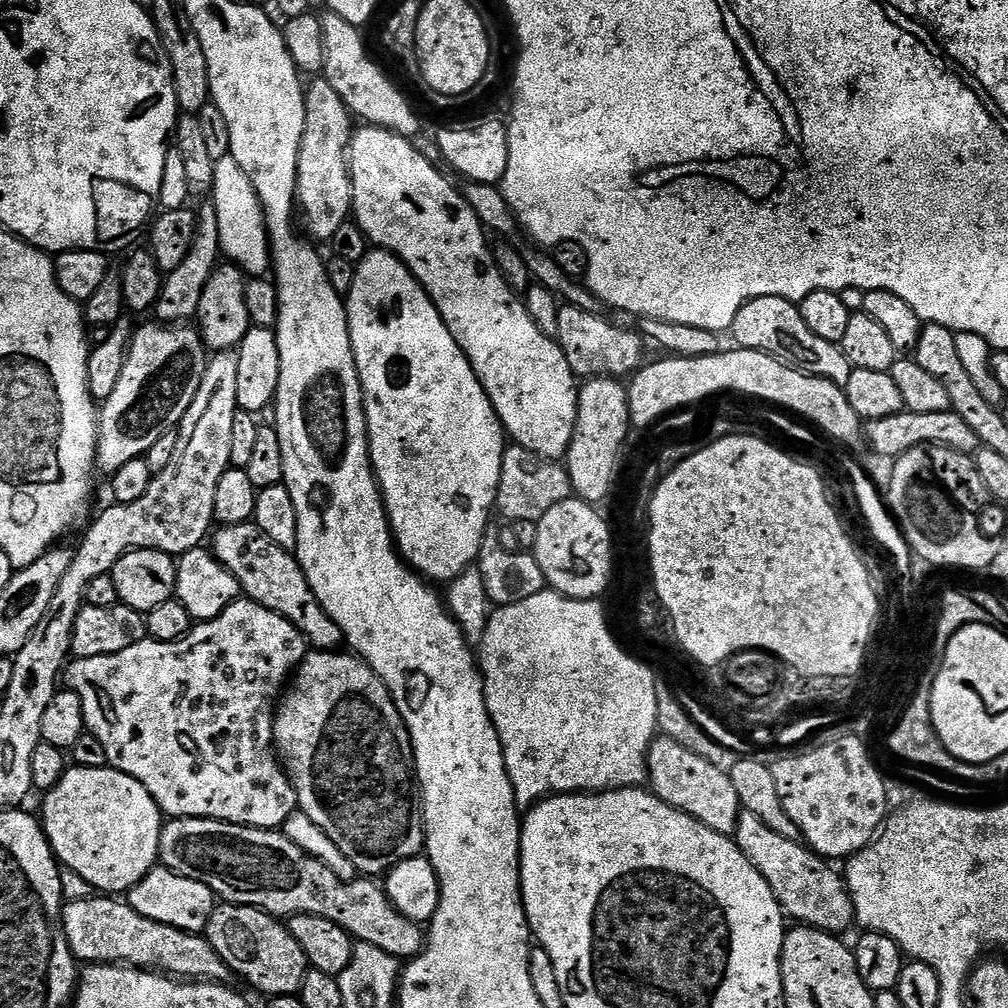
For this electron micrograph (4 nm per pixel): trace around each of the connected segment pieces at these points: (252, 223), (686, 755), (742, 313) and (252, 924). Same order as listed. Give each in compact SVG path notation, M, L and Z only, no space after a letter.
M230 154L216 162L210 203L218 214L218 238L223 259L235 264L245 277L263 277L267 273L264 271L270 268L270 237L264 224L264 208L250 178L246 178Z
M657 735L648 747L648 780L651 791L662 802L710 826L710 830L718 834L735 833L741 810L738 790L734 790L734 782L730 782L727 772L714 766L714 762L706 762L706 758L698 758L698 754L686 750L686 746L678 746L678 742Z
M763 296L746 302L734 318L730 336L736 339L734 344L737 348L758 350L795 372L805 372L807 376L821 376L842 389L853 370L850 358L842 354L840 345L826 342L826 338L818 338L818 334L814 334L814 330L806 326L799 307L786 298Z
M221 903L212 912L206 939L218 958L226 962L233 977L241 976L264 998L297 995L310 967L306 954L302 954L302 946L294 942L294 934L290 934L287 923L260 908Z

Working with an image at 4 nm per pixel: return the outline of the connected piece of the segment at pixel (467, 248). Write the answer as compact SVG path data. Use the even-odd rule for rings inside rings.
M360 126L353 131L348 169L352 175L355 223L377 249L393 252L426 290L442 322L446 322L446 330L450 330L454 342L466 354L482 390L486 390L505 433L526 450L559 461L567 453L574 434L578 378L570 370L570 362L566 362L559 344L534 326L534 318L530 318L523 299L502 278L493 249L488 249L486 229L466 202L463 191L455 188L412 143L409 137L385 128Z

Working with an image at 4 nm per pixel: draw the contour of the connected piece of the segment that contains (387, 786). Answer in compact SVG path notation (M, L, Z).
M344 650L335 652L309 651L291 677L290 687L283 693L282 699L279 701L272 722L272 738L277 757L284 773L288 775L288 780L291 782L296 795L297 809L304 812L306 818L310 818L310 822L314 822L314 826L326 830L326 838L330 838L330 842L334 842L334 846L338 846L338 850L342 850L342 854L346 854L346 858L350 858L350 862L354 862L356 871L361 877L383 877L391 872L394 866L401 864L403 860L421 855L424 847L424 817L418 807L417 797L416 800L412 797L412 788L414 792L412 739L408 736L408 728L404 725L404 719L401 718L400 712L396 709L392 695L388 693L388 687L380 681L378 674L374 674L372 667L364 663L359 656L349 654Z

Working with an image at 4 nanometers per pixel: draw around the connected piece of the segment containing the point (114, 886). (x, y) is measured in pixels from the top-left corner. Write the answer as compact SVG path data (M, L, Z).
M72 766L43 800L42 827L57 861L74 870L97 893L127 893L157 867L162 813L142 782L111 766Z

